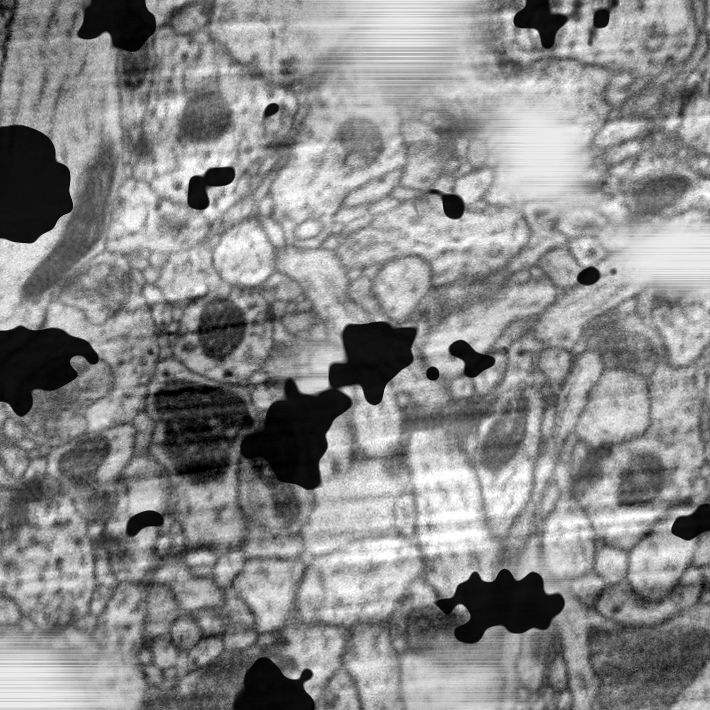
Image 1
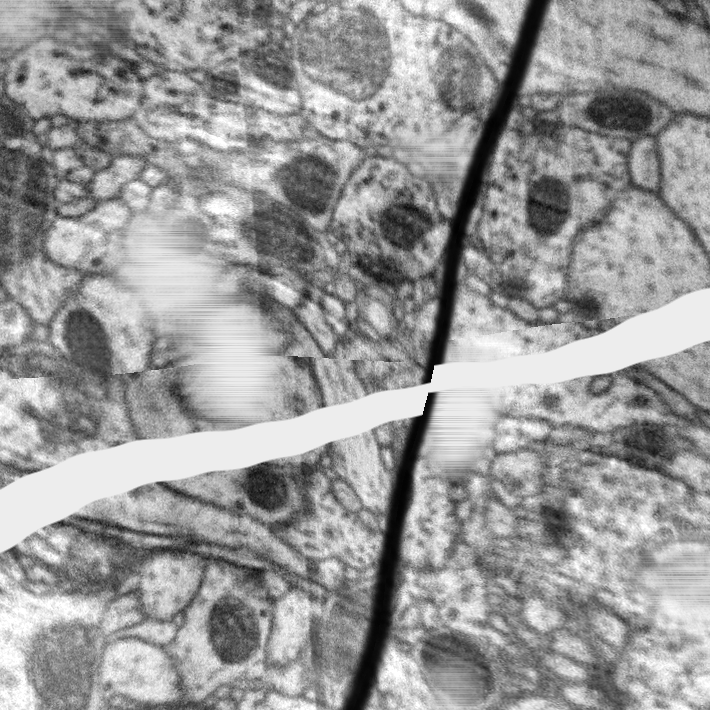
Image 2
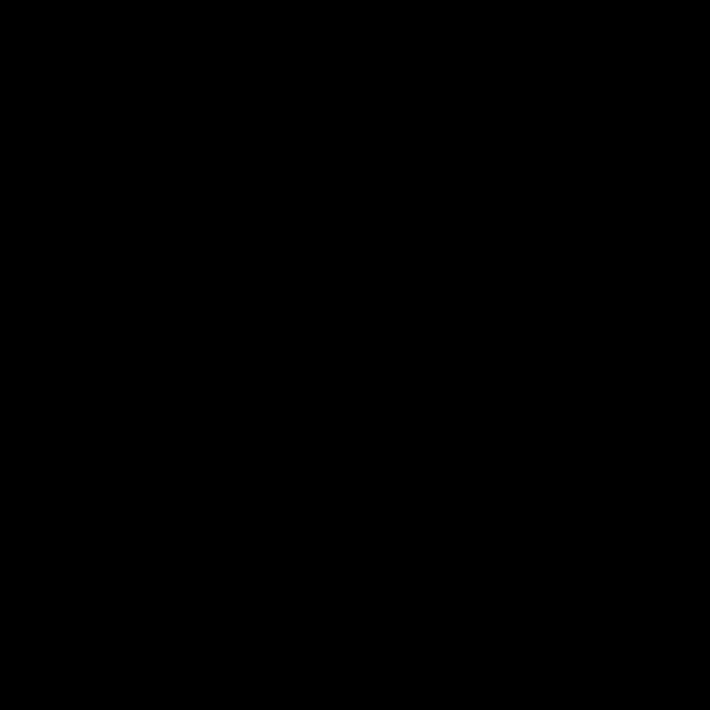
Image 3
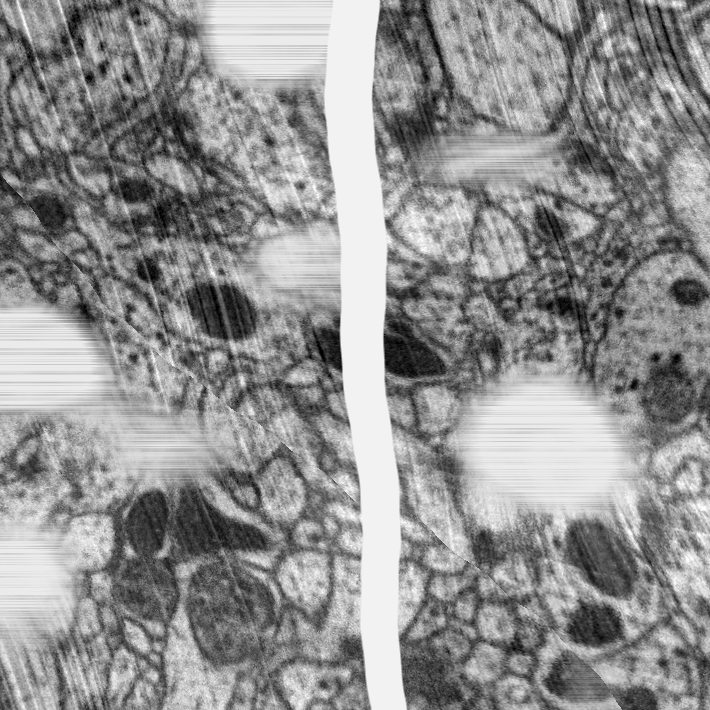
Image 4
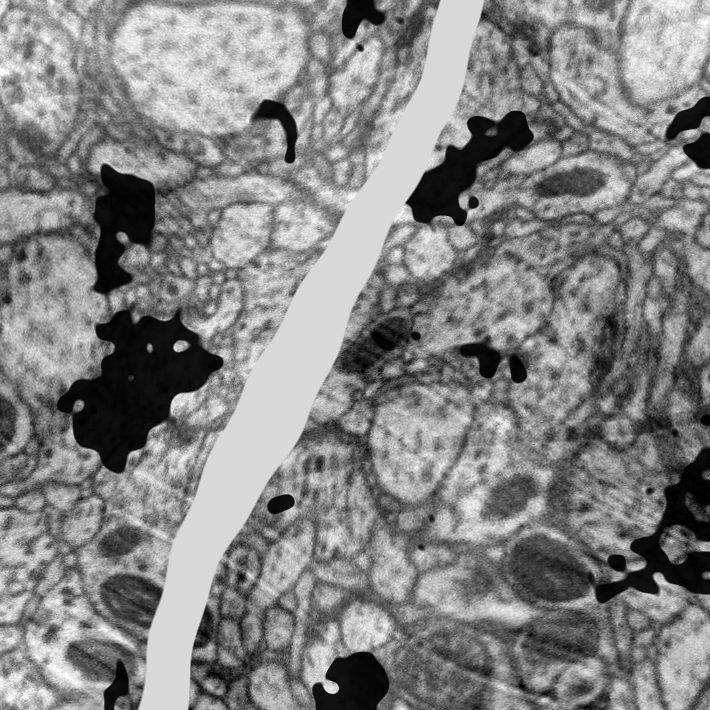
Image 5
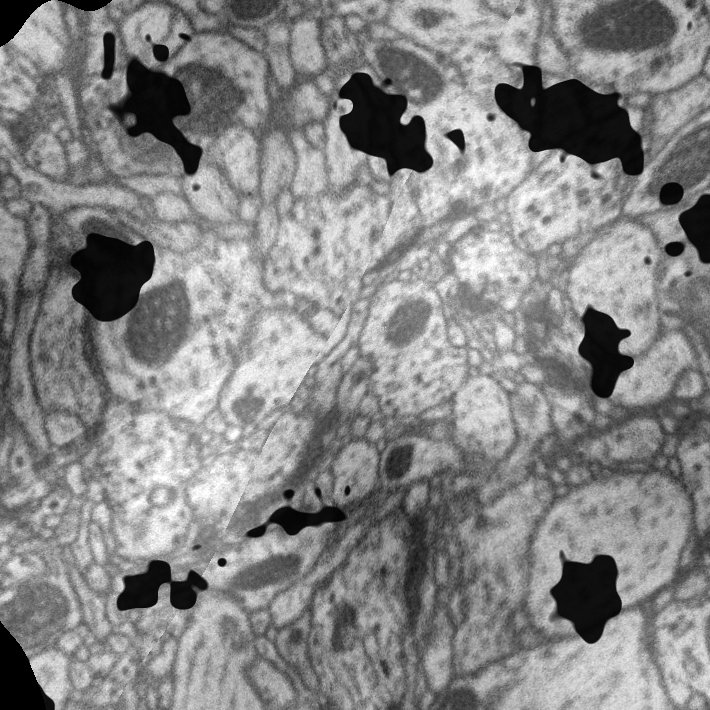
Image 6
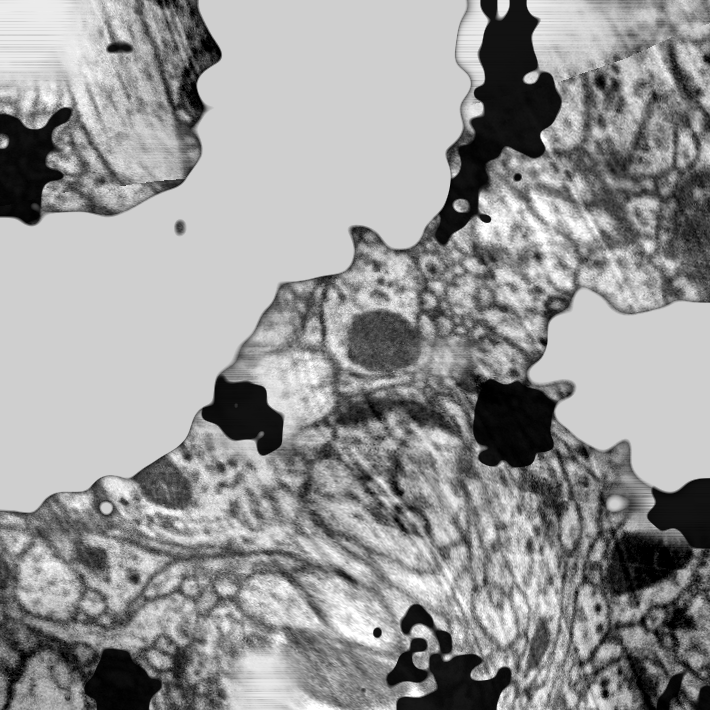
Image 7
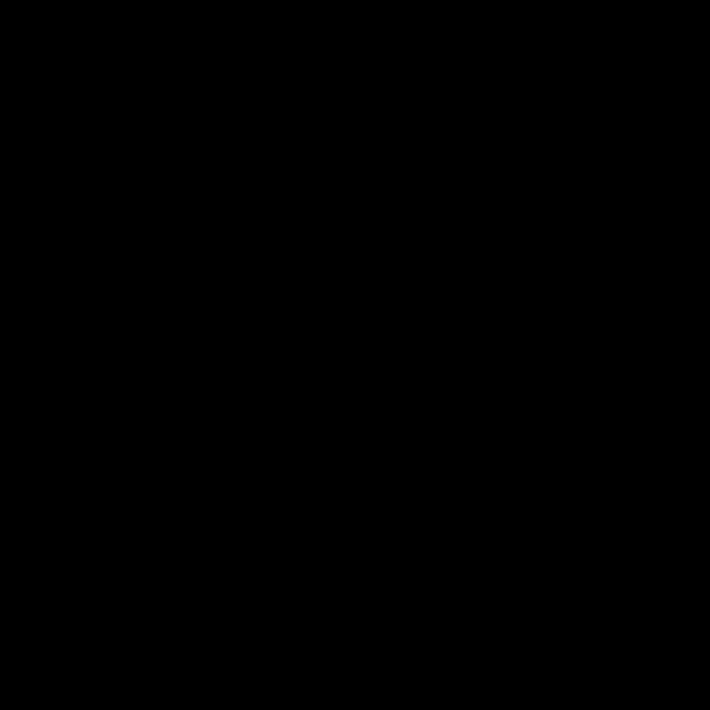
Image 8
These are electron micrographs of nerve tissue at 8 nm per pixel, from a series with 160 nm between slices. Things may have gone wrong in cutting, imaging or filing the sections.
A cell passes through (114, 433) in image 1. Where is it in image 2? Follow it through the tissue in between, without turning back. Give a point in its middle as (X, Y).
(262, 80)

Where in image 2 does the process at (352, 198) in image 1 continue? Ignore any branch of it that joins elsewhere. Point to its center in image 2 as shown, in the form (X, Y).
(509, 435)

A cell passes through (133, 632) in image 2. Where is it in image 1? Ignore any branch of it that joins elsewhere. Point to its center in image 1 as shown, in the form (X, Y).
(611, 564)

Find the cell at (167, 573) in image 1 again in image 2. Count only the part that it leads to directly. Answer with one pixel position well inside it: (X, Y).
(123, 169)

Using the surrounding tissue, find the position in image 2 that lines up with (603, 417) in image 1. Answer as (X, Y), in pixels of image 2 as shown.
(293, 602)

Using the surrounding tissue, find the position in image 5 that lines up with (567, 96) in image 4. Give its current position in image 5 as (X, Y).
(145, 68)

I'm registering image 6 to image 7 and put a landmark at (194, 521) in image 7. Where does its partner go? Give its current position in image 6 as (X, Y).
(170, 272)

